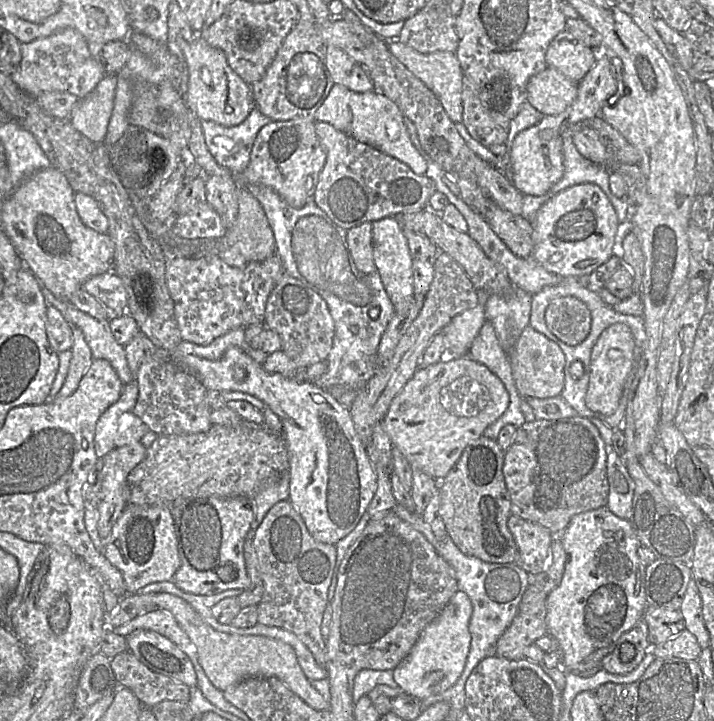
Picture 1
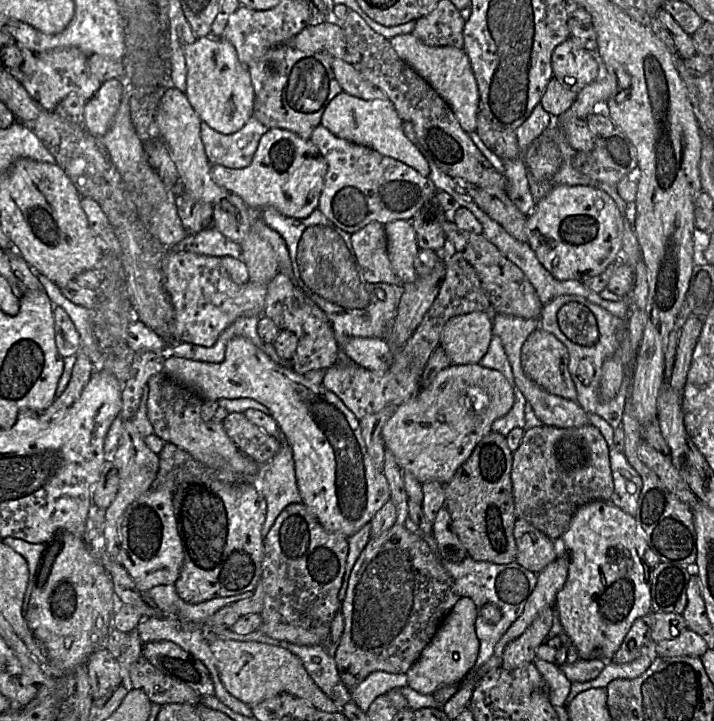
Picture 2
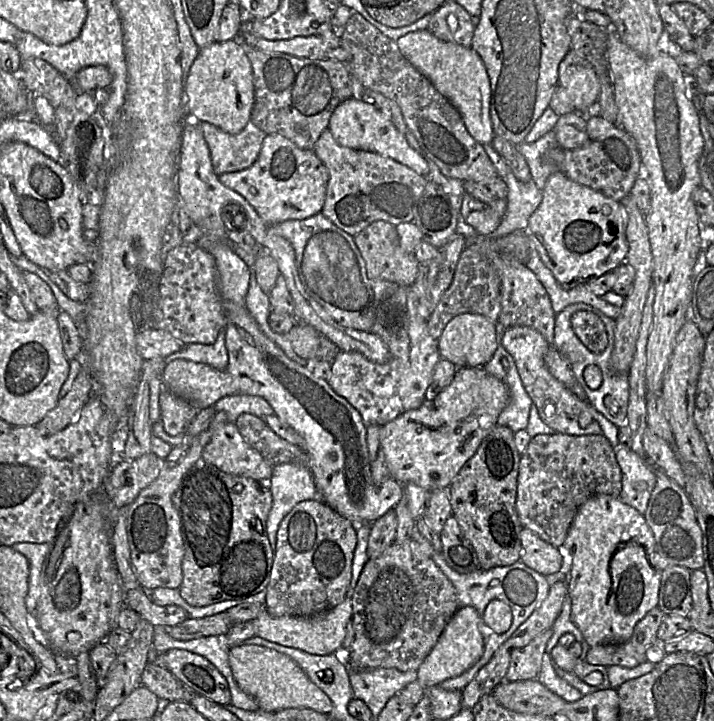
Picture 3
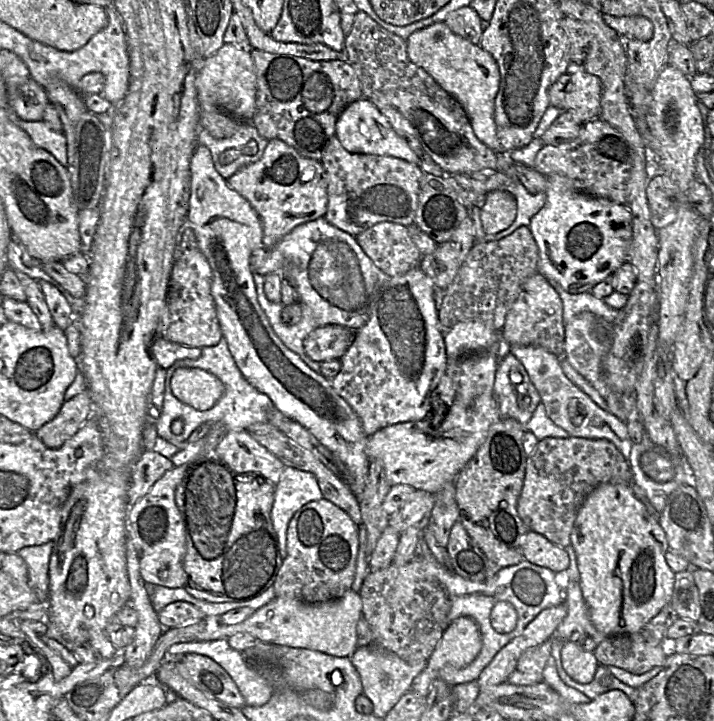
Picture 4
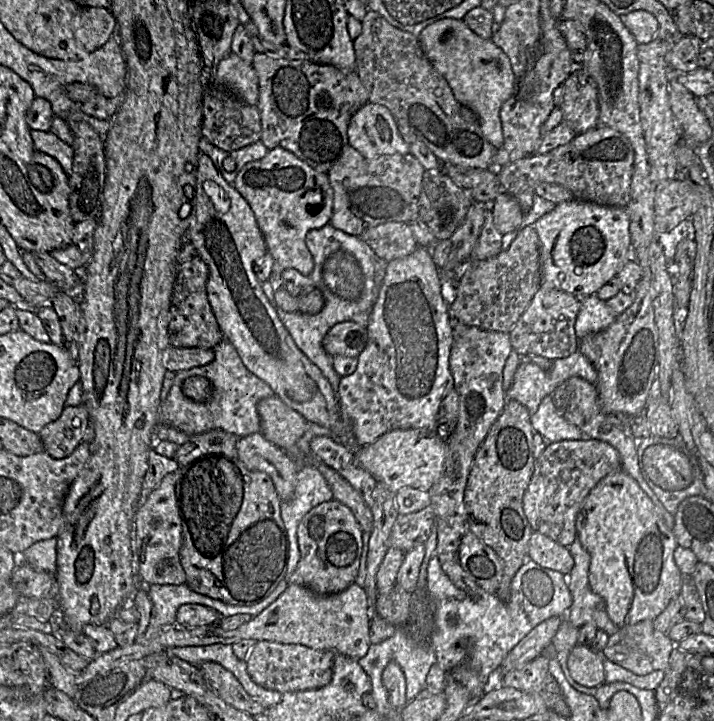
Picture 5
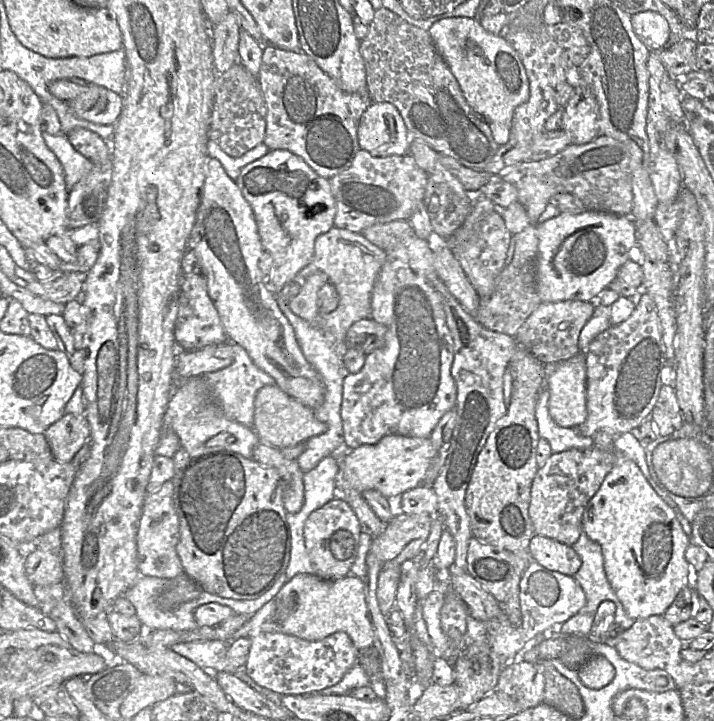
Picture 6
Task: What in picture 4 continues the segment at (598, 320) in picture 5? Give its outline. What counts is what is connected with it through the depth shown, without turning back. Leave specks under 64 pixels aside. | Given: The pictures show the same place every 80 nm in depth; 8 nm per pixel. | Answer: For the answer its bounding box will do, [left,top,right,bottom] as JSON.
[554,287,618,323]

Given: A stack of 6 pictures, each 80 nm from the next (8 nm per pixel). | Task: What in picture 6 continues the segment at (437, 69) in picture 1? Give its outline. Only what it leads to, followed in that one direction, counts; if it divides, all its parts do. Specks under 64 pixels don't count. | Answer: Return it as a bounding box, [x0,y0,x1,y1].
[428,19,530,146]

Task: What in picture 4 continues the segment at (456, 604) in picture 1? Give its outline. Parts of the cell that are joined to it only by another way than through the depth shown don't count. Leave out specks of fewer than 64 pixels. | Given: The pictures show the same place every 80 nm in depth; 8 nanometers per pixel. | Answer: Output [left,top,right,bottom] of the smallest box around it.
[426,617,482,673]

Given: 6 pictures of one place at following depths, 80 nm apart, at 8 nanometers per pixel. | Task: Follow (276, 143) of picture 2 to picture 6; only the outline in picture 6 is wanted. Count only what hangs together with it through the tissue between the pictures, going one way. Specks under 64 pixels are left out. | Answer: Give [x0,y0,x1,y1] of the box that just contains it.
[235,149,336,292]

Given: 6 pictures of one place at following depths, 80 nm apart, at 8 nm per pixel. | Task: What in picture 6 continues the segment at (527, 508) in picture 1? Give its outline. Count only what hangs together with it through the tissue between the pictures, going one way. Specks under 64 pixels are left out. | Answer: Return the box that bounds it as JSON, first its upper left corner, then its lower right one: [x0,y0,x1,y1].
[529,447,615,546]

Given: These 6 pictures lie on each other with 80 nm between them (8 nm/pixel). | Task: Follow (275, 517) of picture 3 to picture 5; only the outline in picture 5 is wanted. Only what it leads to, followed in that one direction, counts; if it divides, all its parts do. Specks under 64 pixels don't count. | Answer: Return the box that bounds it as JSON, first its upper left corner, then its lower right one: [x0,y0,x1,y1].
[281,466,332,578]

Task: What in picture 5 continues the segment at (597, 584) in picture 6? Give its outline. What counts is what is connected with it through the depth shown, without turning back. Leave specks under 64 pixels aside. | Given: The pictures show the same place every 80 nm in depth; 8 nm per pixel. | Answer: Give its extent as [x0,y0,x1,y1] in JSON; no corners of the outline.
[563,537,618,635]

